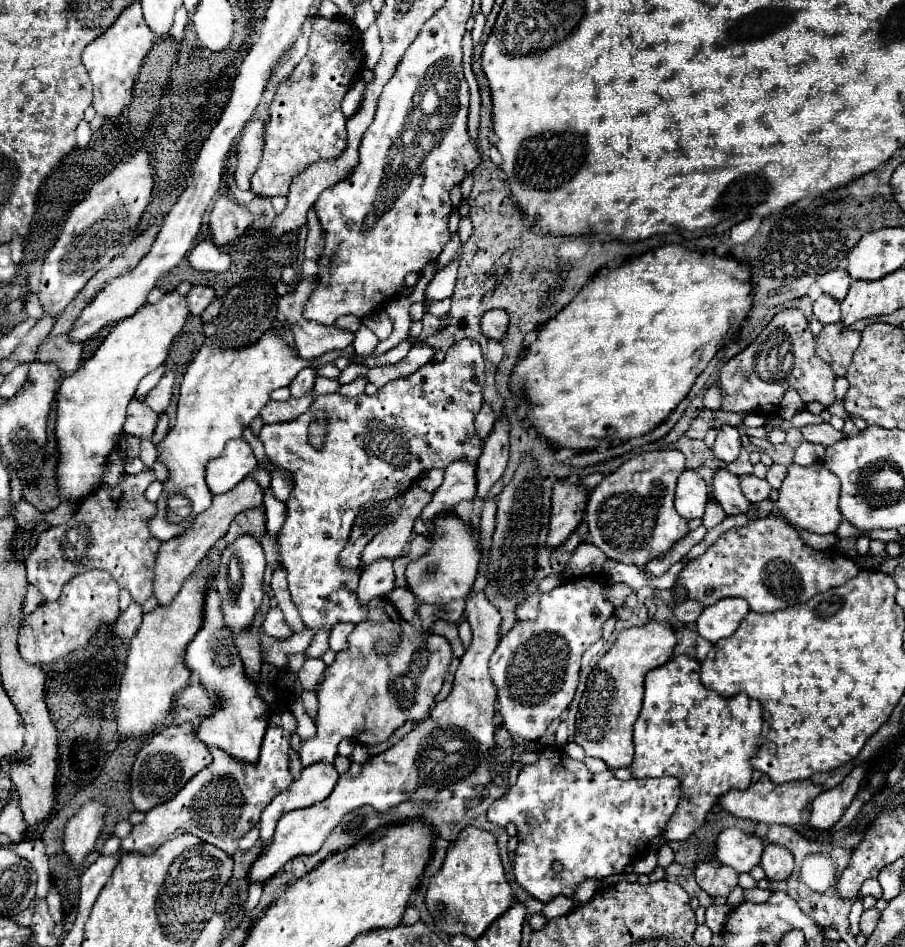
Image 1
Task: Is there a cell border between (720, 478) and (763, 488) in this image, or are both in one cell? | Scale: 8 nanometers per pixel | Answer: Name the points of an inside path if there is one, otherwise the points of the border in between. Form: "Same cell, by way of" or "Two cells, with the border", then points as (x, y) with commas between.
Two cells, with the border (738, 476), (741, 491), (750, 502)

